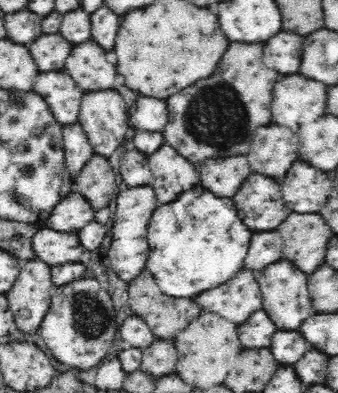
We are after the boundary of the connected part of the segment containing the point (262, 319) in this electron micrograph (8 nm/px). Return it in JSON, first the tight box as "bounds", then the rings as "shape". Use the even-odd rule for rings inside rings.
{"bounds":[238,310,276,348],"shape":[[[264,310],[252,314],[252,318],[248,318],[248,322],[238,326],[240,342],[246,348],[268,348],[274,332],[276,332],[276,326]]]}

